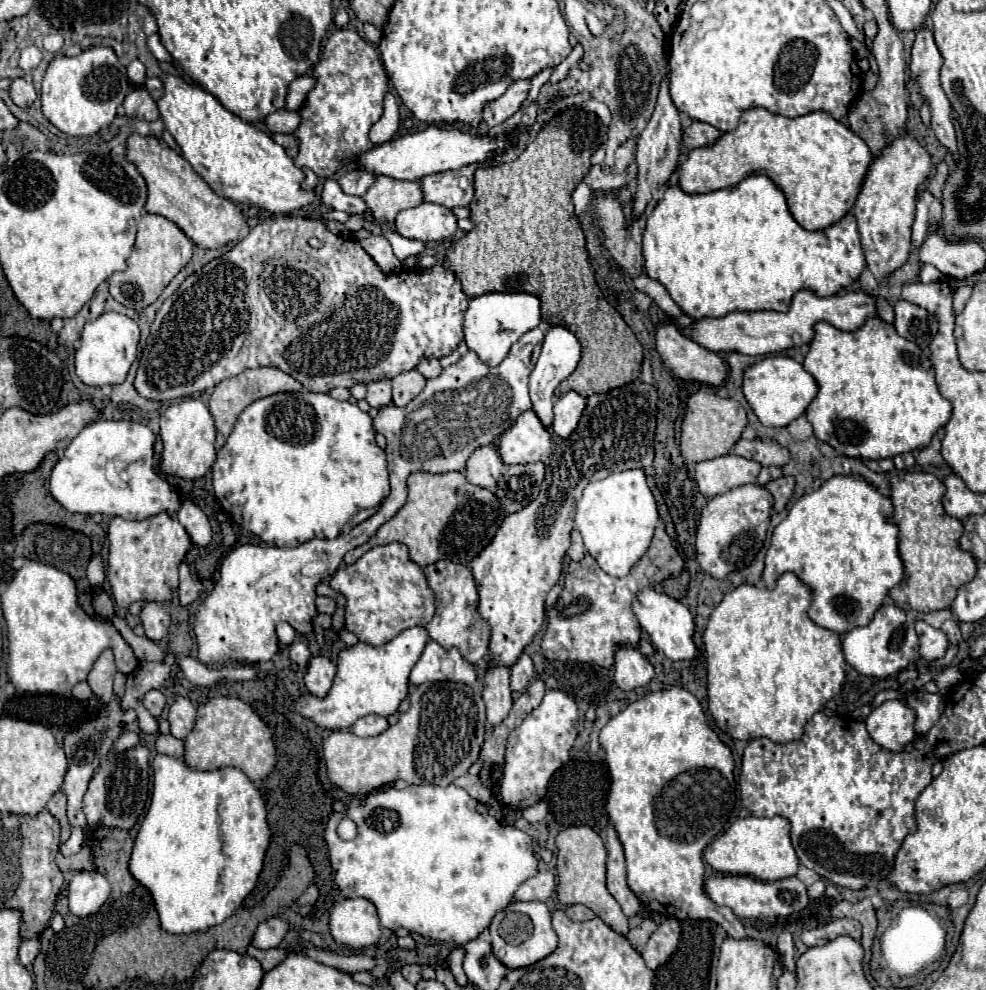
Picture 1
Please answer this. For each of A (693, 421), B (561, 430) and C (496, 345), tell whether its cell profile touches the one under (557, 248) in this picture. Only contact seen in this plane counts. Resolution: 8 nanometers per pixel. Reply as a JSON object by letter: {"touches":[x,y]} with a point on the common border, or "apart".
{"A":"apart","B":{"touches":[575,391]},"C":{"touches":[516,291]}}

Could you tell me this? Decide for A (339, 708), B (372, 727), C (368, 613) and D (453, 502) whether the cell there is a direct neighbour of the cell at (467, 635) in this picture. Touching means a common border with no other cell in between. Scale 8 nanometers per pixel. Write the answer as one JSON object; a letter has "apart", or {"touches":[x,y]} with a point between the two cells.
{"A":{"touches":[427,633]},"B":"apart","C":{"touches":[434,594]},"D":{"touches":[448,559]}}

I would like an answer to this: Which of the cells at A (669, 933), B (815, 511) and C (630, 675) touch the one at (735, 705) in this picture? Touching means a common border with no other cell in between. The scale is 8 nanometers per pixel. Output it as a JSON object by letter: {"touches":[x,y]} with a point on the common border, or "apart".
{"A":"apart","B":{"touches":[810,603]},"C":"apart"}

